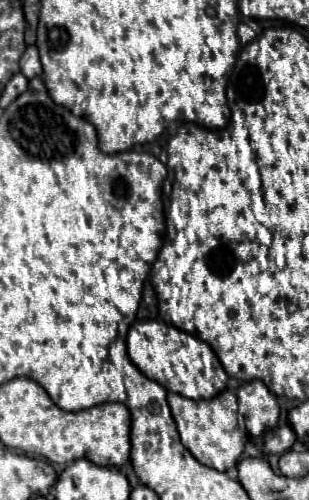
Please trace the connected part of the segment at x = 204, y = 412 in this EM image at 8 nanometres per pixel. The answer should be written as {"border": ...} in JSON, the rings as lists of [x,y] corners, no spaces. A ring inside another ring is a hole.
{"border":[[[231,390],[219,392],[211,400],[189,400],[181,394],[169,392],[167,402],[171,408],[171,414],[175,418],[177,430],[181,434],[183,446],[205,466],[211,466],[215,470],[229,470],[237,464],[243,448],[245,448],[245,434],[239,432],[237,426],[237,396]]]}

